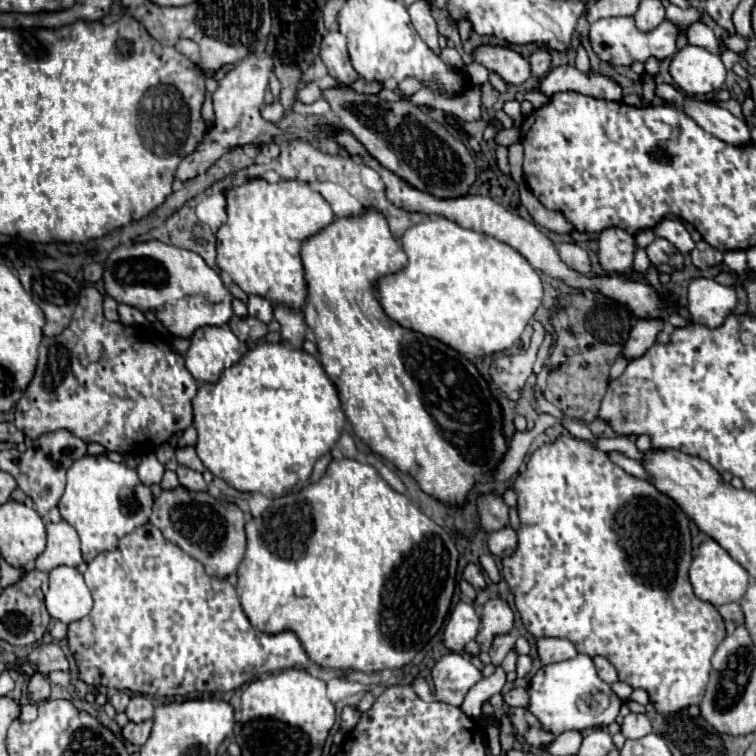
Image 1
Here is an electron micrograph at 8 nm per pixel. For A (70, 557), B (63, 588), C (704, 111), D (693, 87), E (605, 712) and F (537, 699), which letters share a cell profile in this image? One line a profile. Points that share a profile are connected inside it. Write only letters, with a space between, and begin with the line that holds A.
A
B
C
D
E F

